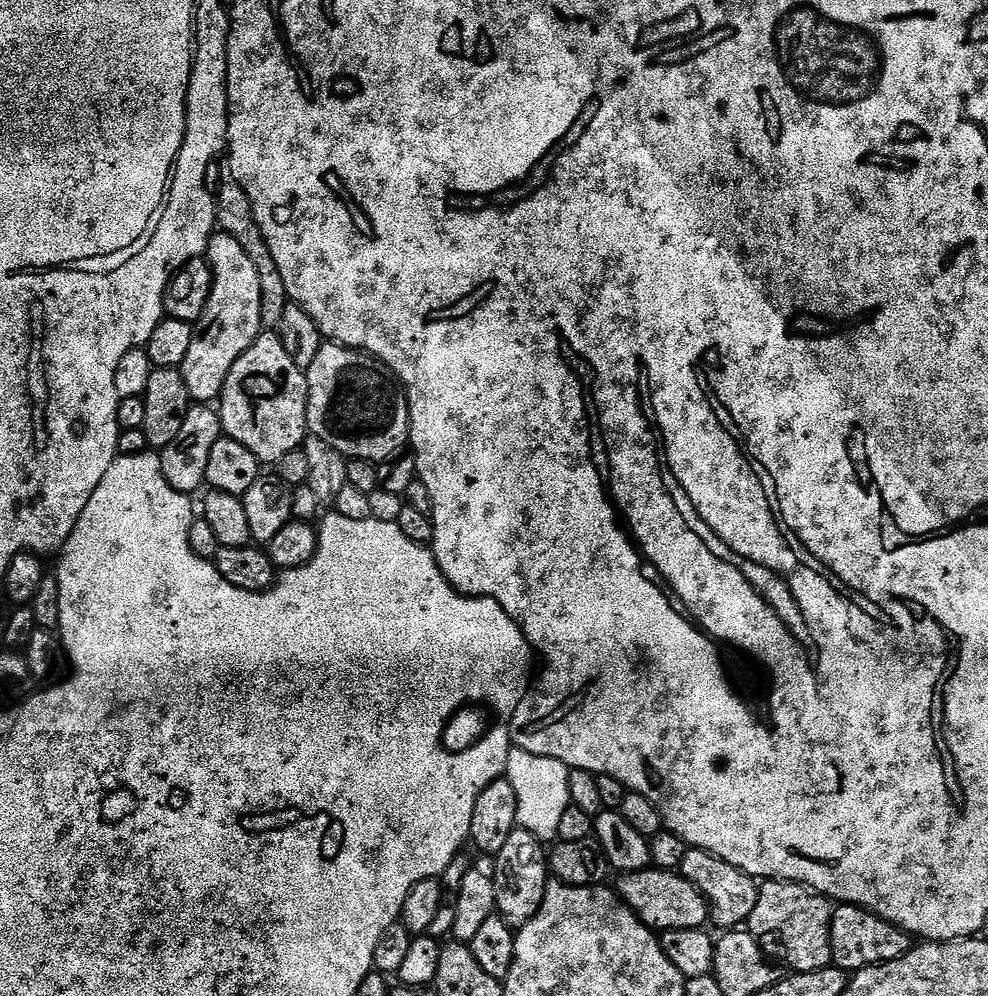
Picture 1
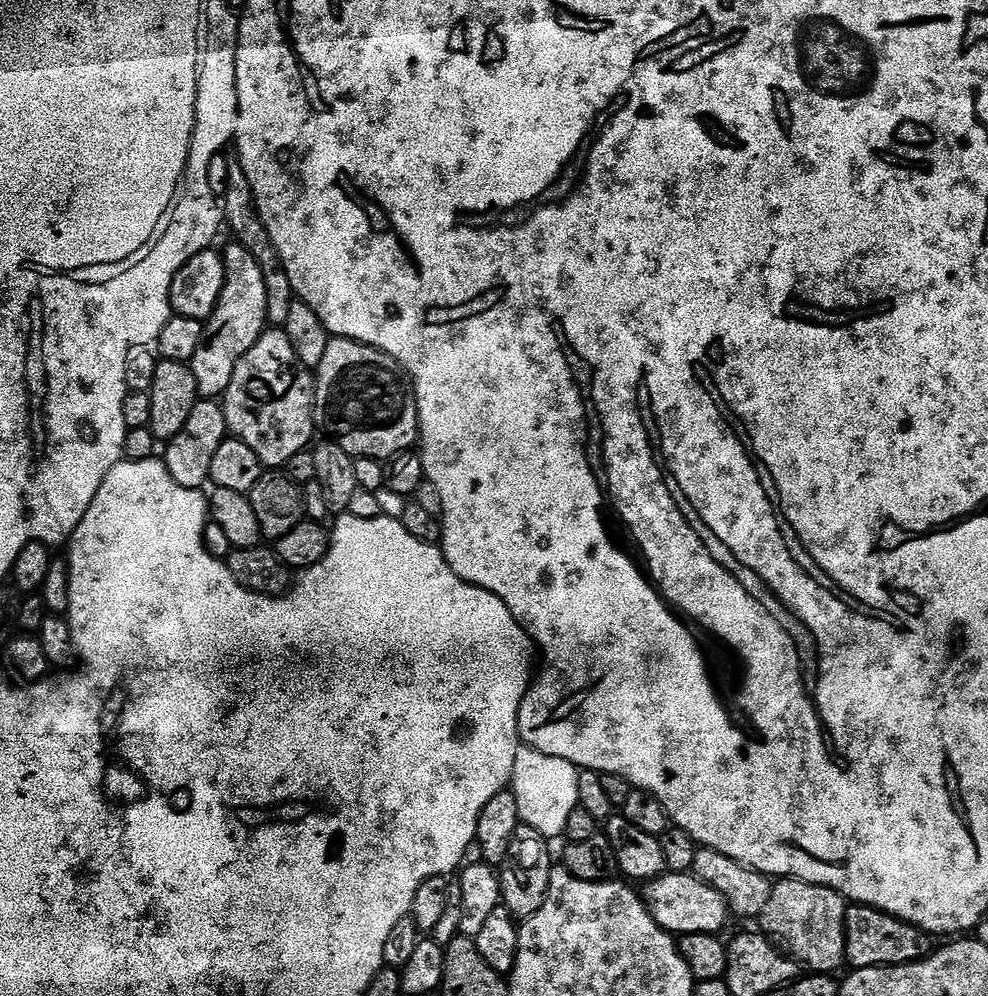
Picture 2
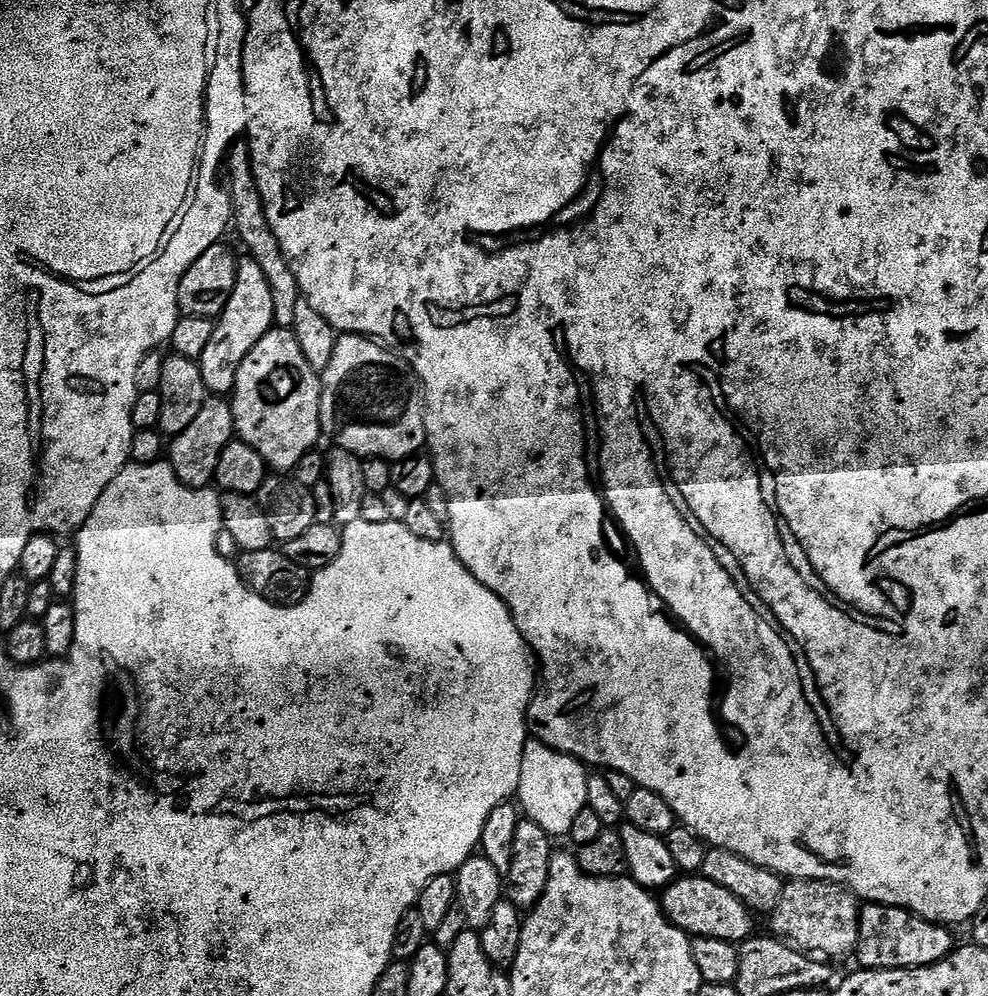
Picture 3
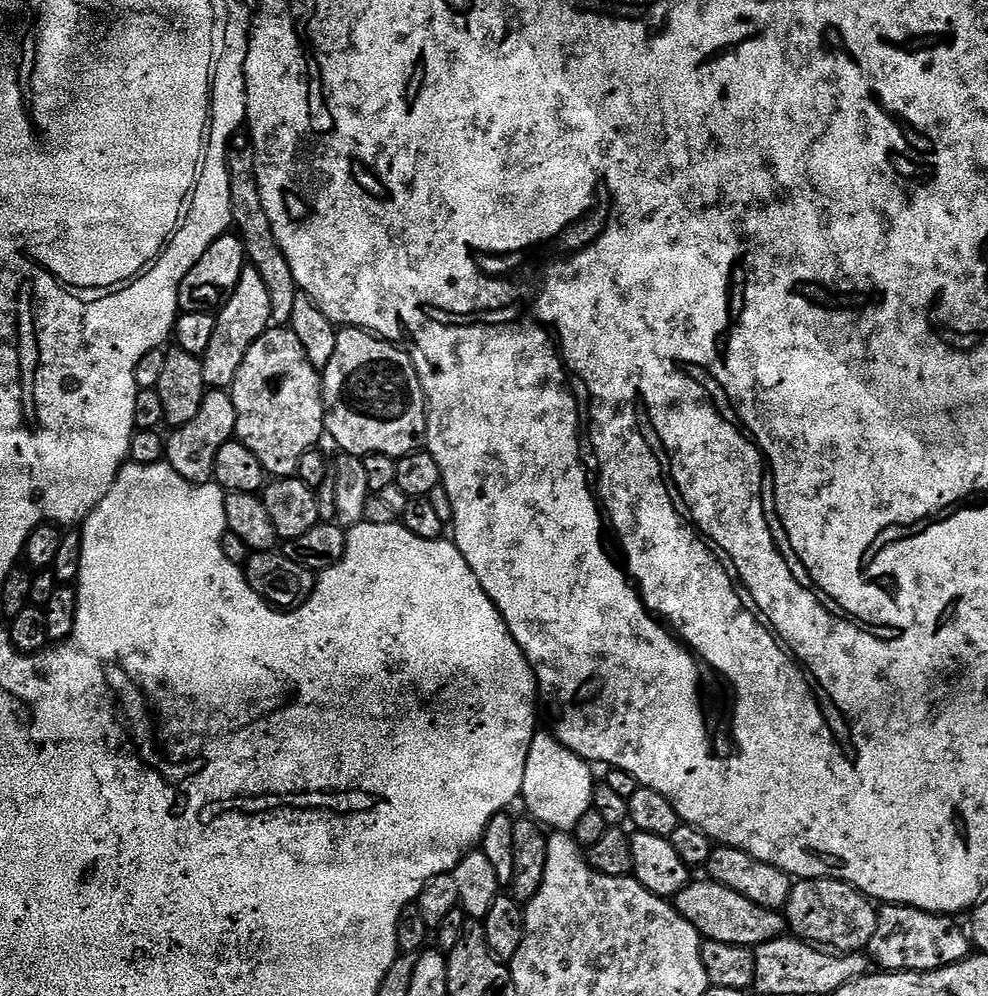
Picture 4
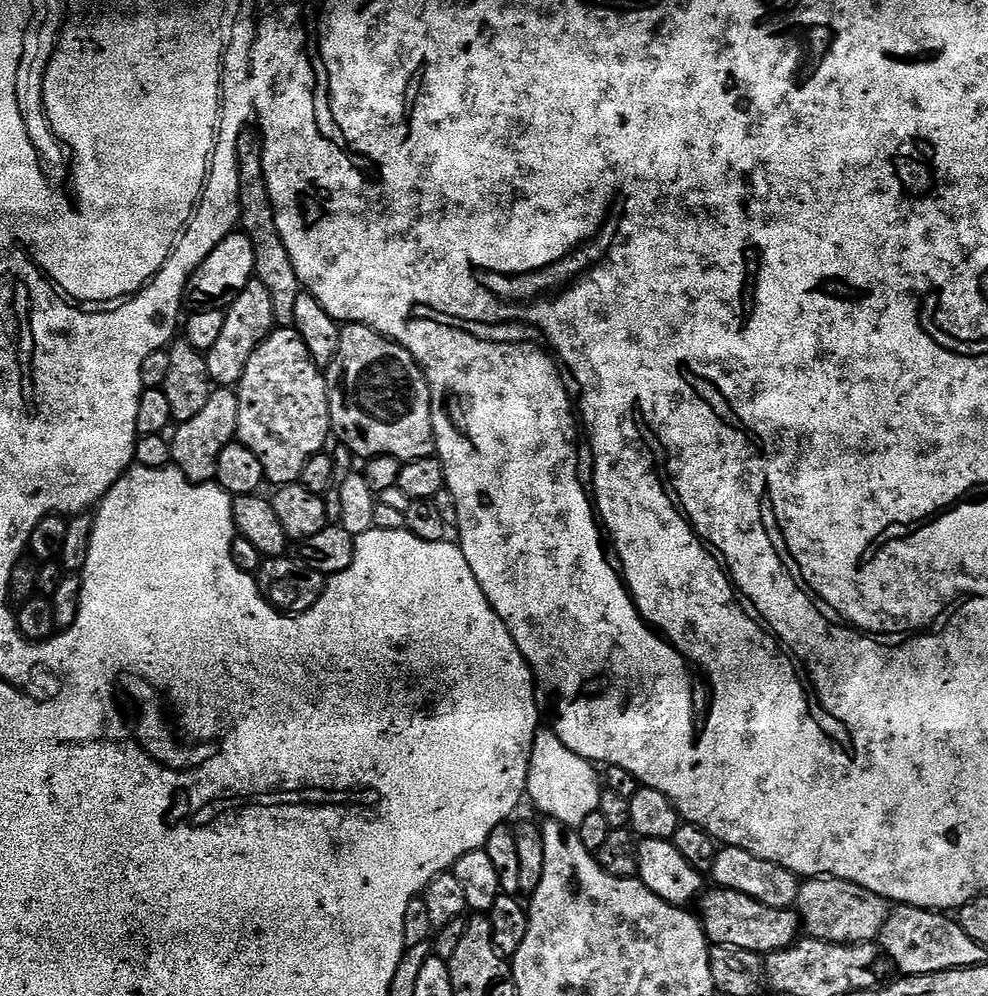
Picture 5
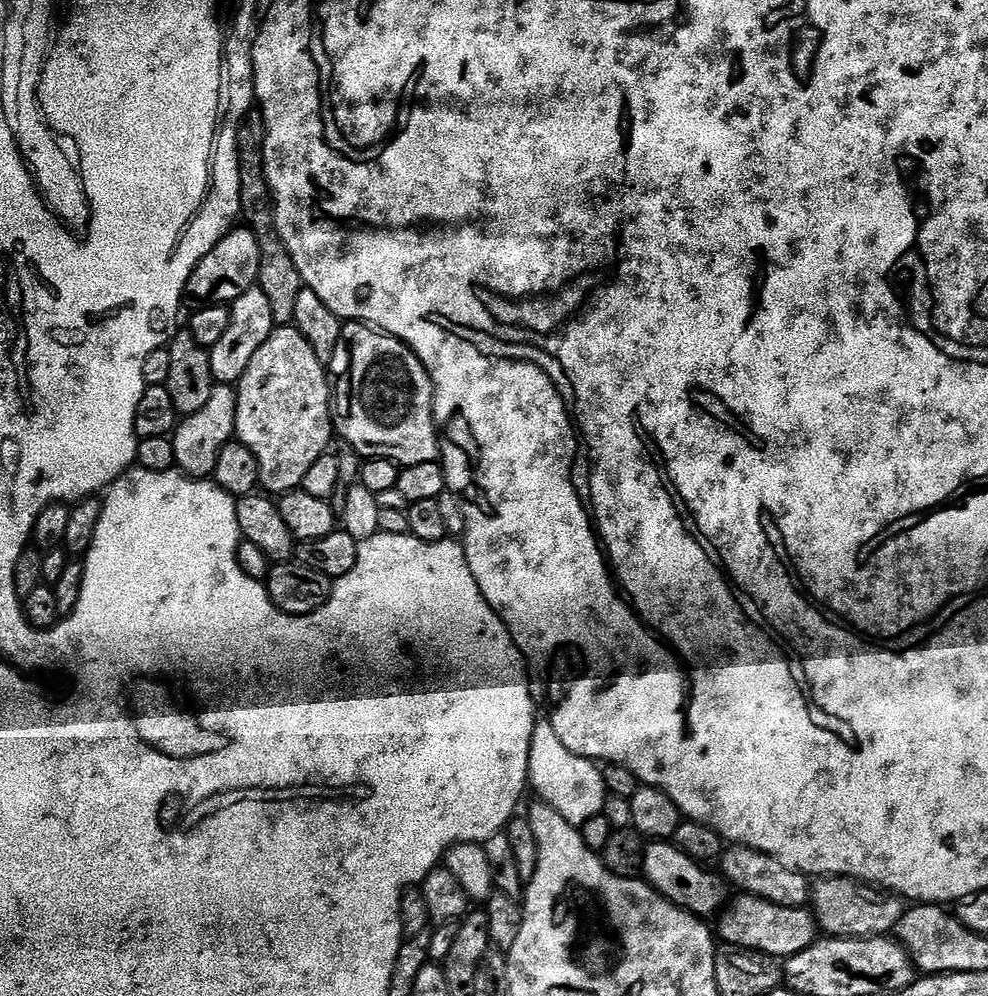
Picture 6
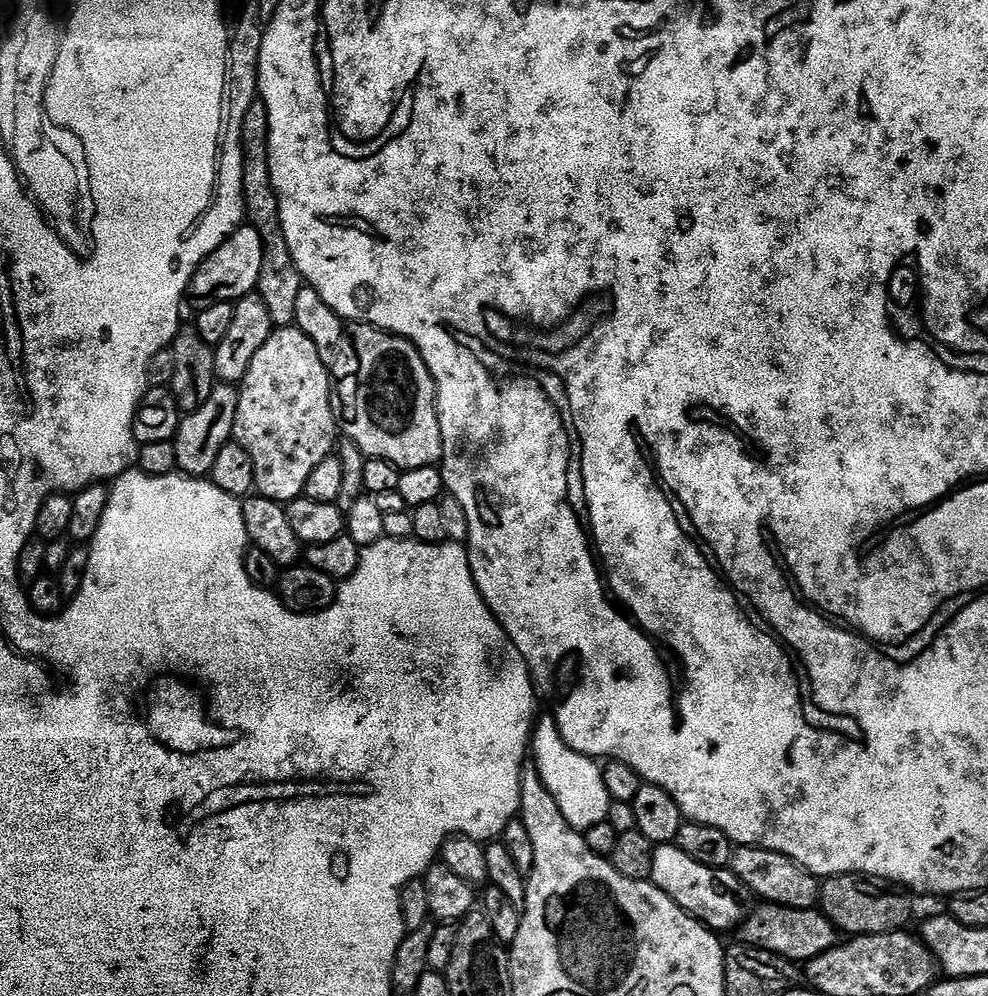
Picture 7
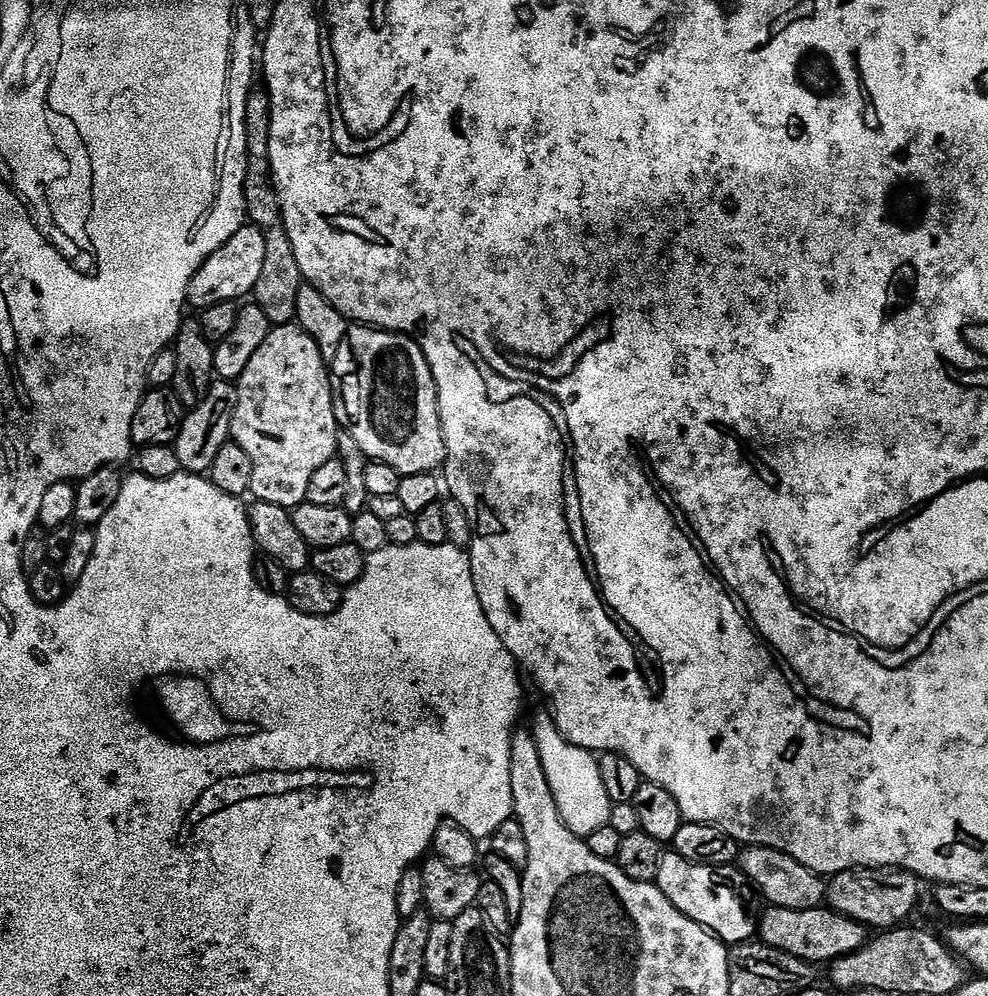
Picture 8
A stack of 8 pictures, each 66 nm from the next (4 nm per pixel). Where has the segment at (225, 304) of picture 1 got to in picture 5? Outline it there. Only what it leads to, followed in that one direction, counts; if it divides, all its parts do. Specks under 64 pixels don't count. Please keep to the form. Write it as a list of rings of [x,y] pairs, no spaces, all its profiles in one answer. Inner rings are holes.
[[[253,278],[246,286],[246,290],[239,292],[228,305],[224,314],[222,334],[206,354],[213,385],[239,385],[246,370],[246,362],[250,362],[256,347],[265,340],[273,328],[274,306],[270,306],[270,294],[260,280]]]

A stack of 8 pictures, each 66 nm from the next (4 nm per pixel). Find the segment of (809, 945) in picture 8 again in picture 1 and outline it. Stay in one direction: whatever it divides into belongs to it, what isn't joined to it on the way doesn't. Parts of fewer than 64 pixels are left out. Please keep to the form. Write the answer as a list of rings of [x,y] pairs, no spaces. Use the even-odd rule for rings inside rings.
[[[646,867],[640,872],[625,872],[614,884],[621,900],[640,917],[648,928],[657,933],[670,930],[704,928],[710,920],[708,900],[679,871],[663,872],[660,868]]]

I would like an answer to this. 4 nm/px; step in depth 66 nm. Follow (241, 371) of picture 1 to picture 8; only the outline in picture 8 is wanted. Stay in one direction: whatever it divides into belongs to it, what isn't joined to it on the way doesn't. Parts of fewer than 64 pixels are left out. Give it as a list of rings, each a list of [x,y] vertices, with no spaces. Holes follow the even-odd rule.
[[[278,324],[266,342],[258,346],[254,358],[250,358],[246,370],[242,370],[240,379],[235,381],[236,409],[232,415],[230,440],[250,454],[254,466],[251,495],[256,500],[274,502],[274,506],[289,510],[298,507],[308,499],[314,473],[337,455],[338,445],[332,441],[332,428],[338,423],[338,400],[327,367],[329,365],[318,350],[318,342],[302,331],[299,324]]]

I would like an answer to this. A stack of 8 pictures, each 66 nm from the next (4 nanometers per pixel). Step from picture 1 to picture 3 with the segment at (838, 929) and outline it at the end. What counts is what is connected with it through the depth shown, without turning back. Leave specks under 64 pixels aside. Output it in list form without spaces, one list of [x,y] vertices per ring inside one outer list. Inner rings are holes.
[[[865,903],[860,909],[860,929],[854,960],[860,963],[857,965],[861,969],[870,972],[930,966],[934,962],[942,962],[942,958],[952,953],[952,932],[951,927],[914,916],[904,908]]]

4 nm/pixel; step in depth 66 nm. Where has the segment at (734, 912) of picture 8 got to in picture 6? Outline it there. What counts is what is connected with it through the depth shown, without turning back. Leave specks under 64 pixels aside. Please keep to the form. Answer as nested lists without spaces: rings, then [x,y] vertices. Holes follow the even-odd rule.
[[[652,842],[645,847],[643,879],[655,892],[684,909],[685,912],[692,913],[693,916],[715,917],[729,899],[729,889],[726,887],[723,875],[713,872],[703,864],[694,863],[688,855],[676,847],[675,843]]]

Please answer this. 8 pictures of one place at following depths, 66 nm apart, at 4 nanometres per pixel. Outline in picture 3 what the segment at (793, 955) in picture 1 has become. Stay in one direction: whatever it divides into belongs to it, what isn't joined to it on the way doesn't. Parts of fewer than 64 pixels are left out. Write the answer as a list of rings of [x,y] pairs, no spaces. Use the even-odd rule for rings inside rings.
[[[789,879],[778,904],[770,913],[770,932],[776,939],[805,952],[807,956],[827,958],[829,961],[851,957],[858,942],[861,907],[861,901],[843,884],[831,884],[828,880]]]

